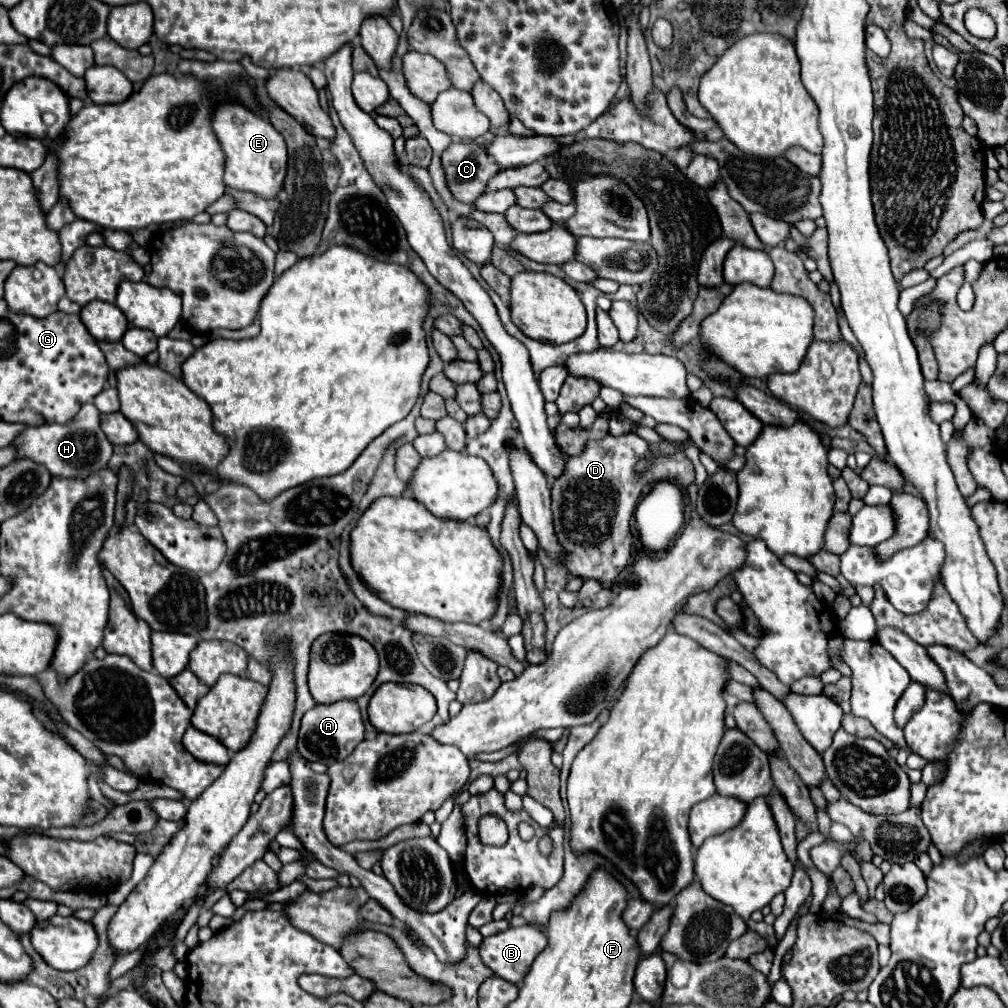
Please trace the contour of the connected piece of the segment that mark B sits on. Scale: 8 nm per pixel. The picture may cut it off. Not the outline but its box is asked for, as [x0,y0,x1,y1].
[480,925,546,985]

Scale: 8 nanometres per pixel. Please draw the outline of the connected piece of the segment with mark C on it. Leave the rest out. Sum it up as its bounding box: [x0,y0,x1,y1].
[442,141,500,203]

